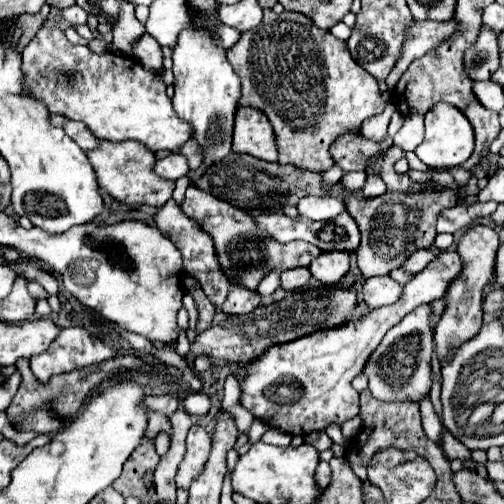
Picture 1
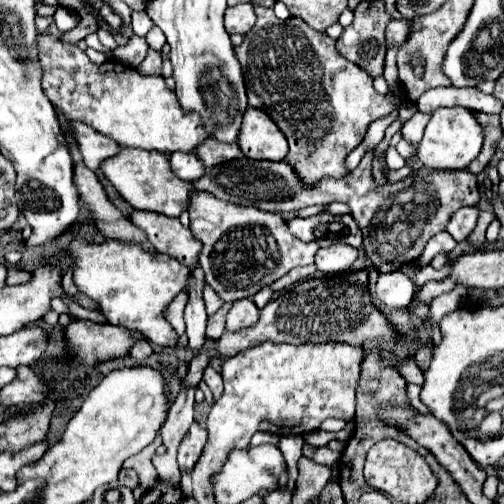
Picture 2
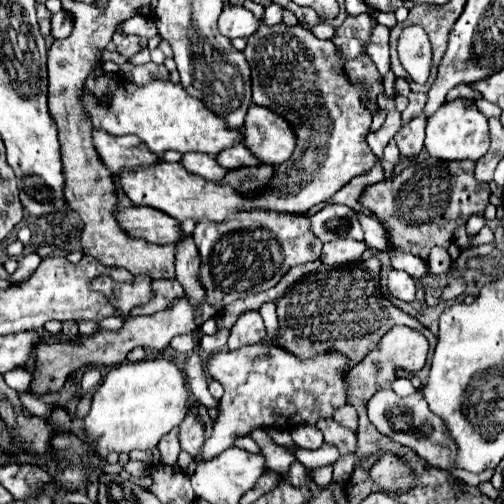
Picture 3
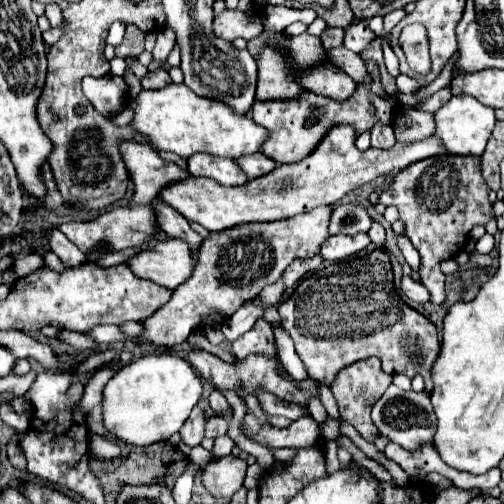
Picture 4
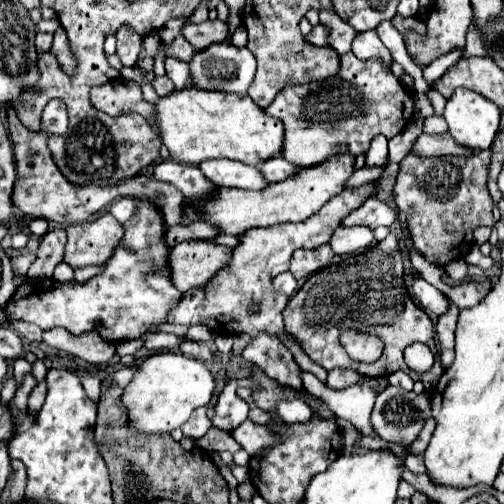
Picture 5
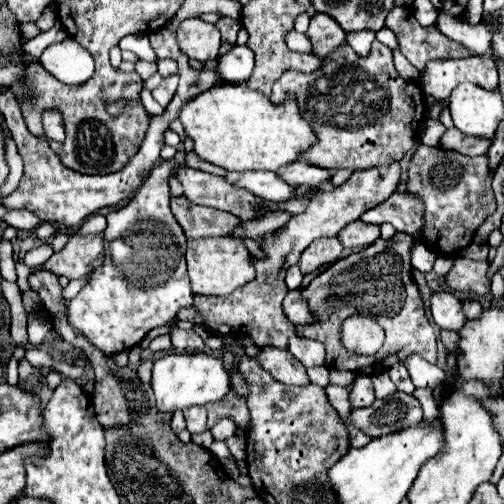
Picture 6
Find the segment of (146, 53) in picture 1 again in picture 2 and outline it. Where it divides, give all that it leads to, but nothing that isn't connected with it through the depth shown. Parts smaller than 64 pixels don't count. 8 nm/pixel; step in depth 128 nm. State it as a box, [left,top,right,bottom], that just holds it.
[136,48,162,76]

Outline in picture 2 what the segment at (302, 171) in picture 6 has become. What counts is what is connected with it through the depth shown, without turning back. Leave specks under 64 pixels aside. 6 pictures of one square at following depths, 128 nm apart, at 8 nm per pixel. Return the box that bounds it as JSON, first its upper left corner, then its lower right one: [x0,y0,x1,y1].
[194,138,242,168]

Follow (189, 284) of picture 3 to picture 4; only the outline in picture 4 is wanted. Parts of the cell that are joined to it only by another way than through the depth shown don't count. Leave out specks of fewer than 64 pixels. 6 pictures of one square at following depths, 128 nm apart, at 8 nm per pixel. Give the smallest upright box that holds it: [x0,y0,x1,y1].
[156,202,202,256]

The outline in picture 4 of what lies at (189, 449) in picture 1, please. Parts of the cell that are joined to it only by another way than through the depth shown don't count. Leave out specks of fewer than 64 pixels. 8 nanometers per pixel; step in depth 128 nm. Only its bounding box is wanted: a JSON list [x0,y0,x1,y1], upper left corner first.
[180,406,206,448]

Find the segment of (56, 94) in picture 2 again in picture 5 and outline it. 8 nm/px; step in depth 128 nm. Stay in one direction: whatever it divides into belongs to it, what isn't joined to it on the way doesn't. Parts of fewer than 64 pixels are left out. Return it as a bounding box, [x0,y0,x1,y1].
[154,86,284,166]

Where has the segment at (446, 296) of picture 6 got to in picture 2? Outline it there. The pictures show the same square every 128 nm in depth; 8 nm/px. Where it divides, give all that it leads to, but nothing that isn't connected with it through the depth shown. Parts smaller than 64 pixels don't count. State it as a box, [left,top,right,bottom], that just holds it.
[376,272,416,308]

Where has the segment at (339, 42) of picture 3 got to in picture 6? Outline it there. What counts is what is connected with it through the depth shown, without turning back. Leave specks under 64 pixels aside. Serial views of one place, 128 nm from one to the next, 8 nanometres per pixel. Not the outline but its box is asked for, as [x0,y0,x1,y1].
[290,30,312,54]

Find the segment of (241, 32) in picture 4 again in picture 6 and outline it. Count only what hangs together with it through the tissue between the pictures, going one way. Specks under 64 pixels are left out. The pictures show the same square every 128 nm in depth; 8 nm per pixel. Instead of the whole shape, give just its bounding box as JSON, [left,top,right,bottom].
[178,18,220,60]

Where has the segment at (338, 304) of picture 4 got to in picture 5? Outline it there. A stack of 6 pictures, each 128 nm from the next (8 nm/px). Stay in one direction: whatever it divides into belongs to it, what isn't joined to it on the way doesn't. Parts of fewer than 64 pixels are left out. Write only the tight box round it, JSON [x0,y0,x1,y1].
[282,232,444,392]

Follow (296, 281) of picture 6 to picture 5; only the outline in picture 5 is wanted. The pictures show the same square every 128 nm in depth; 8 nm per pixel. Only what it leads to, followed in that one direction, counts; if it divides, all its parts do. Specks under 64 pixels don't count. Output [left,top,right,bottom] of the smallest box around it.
[272,272,296,296]

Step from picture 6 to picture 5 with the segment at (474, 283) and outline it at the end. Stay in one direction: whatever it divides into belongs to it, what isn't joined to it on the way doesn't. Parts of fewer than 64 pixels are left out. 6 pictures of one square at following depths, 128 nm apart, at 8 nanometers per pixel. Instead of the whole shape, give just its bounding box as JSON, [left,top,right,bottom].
[444,260,468,282]

